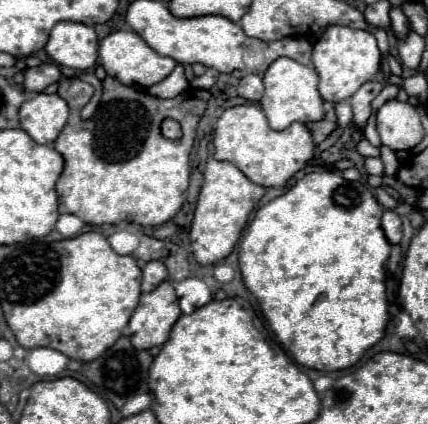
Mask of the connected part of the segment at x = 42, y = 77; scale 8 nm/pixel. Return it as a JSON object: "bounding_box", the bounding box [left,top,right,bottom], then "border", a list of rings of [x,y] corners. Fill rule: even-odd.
{"bounding_box":[25,64,61,92],"border":[[[41,64],[37,68],[27,68],[25,70],[25,90],[29,92],[43,92],[49,84],[59,82],[61,70],[57,64]]]}

